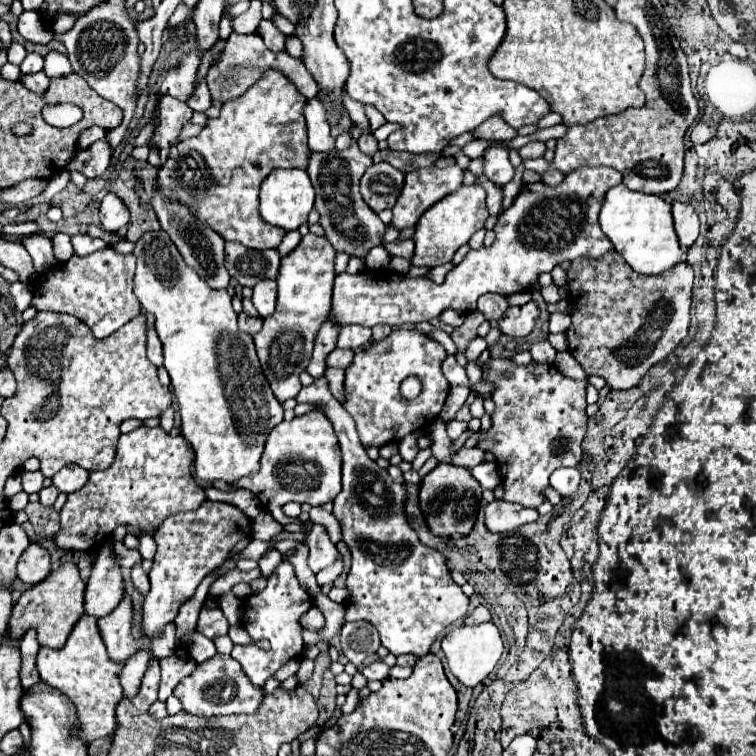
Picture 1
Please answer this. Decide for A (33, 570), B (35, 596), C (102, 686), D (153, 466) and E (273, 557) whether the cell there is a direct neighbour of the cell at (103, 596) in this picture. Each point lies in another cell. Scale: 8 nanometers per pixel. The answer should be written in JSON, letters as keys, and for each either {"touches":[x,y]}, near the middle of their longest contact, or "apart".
{"A":"apart","B":{"touches":[83,598]},"C":{"touches":[91,614]},"D":{"touches":[100,546]},"E":"apart"}

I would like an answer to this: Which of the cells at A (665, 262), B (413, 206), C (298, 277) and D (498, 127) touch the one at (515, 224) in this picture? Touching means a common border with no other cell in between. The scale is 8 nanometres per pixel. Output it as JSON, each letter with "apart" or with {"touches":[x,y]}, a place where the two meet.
{"A":{"touches":[598,217]},"B":"apart","C":{"touches":[332,295]},"D":"apart"}

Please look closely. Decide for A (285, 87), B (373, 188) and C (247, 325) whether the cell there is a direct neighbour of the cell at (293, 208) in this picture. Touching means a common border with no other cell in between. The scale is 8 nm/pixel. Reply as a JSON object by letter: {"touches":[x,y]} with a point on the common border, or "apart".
{"A":{"touches":[258,196]},"B":"apart","C":"apart"}

